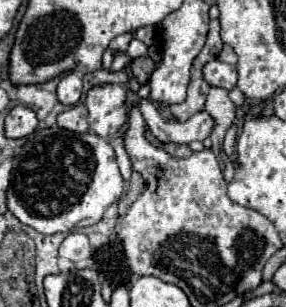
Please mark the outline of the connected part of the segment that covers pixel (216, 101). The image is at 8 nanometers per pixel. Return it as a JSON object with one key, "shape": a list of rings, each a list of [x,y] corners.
{"shape":[[[212,86],[210,88],[210,94],[206,98],[206,106],[204,110],[212,116],[214,120],[214,128],[212,128],[212,152],[216,154],[218,162],[220,162],[220,168],[222,168],[222,174],[224,174],[224,180],[226,182],[232,182],[232,176],[234,176],[234,168],[232,168],[232,160],[228,160],[222,152],[222,140],[224,140],[224,134],[226,130],[232,126],[234,122],[234,110],[236,106],[232,104],[232,100],[228,98],[228,92],[222,90],[222,88],[216,88]]]}

